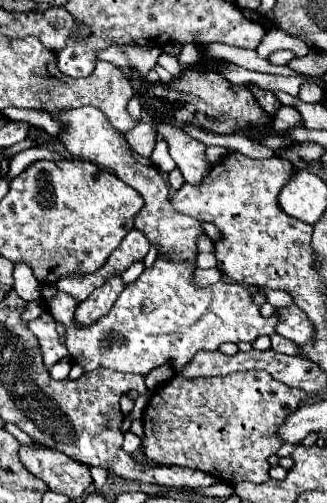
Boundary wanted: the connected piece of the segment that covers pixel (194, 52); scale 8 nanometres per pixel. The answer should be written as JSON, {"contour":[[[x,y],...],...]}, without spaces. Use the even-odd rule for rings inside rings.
{"contour":[[[186,45],[182,49],[182,53],[178,55],[178,63],[180,65],[196,65],[202,57],[202,49],[200,47],[194,47],[194,45]]]}

